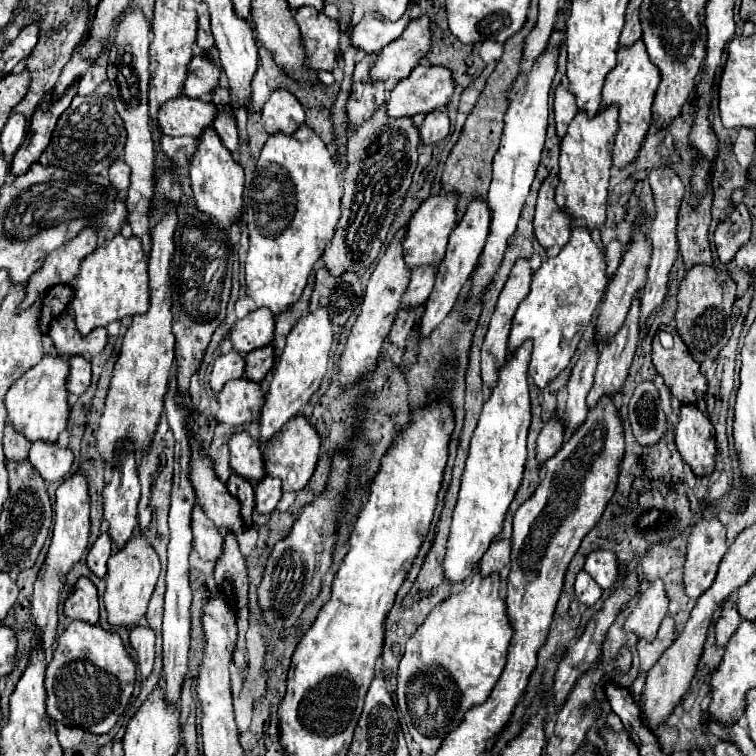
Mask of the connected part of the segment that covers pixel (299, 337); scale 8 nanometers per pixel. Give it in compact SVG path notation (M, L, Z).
M318 308L314 314L308 314L296 322L292 332L286 338L284 352L280 354L274 376L270 382L270 390L264 398L260 410L260 442L268 442L292 416L302 412L302 406L310 400L310 396L320 388L320 382L326 374L328 354L334 340L334 328L330 324L330 314L326 308Z

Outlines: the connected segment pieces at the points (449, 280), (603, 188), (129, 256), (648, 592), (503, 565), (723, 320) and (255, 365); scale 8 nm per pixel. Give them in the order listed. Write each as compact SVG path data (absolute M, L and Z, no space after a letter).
M474 198L470 202L464 218L452 230L450 240L448 240L446 256L444 256L442 264L438 266L438 272L436 272L436 284L434 284L426 304L424 304L426 310L424 310L424 316L420 320L420 336L422 338L426 338L448 316L448 312L456 304L456 300L460 296L460 290L468 282L468 278L470 278L470 274L472 274L482 250L484 250L484 244L486 244L486 238L488 238L488 232L490 232L490 220L492 220L492 214L490 214L488 202L482 200L482 198Z
M562 82L554 94L556 136L560 140L564 138L560 144L560 174L558 174L560 184L556 188L556 204L560 206L560 210L568 212L572 220L584 218L586 228L592 232L592 230L600 230L606 220L606 196L608 196L608 180L612 166L612 146L618 132L618 108L612 106L600 110L596 118L588 118L584 116L584 112L578 114L576 112L578 112L576 102L568 92L566 82Z
M122 234L110 236L82 260L74 284L74 296L70 300L70 310L78 330L84 336L98 326L108 326L114 320L136 316L148 310L148 260L144 256L140 238L124 238Z
M662 580L648 582L648 586L638 596L638 604L630 612L624 630L628 634L652 642L656 638L656 632L666 612L668 612L668 596L664 590L664 582Z
M494 540L488 548L488 552L480 560L480 576L488 574L500 574L500 580L504 584L508 572L510 572L510 542L508 540Z
M696 264L686 272L684 280L680 282L680 290L678 290L678 310L676 310L678 326L676 326L676 330L678 330L680 338L684 340L684 344L688 346L694 360L698 360L698 362L704 362L706 358L714 360L718 356L718 352L726 346L726 342L732 334L732 304L734 304L734 300L736 300L736 282L724 268Z
M264 346L262 350L258 348L256 352L246 354L244 362L246 362L246 378L252 382L260 382L274 364L274 348L268 346Z

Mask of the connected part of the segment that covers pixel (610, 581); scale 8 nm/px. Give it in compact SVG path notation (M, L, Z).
M596 550L596 552L592 552L592 554L586 558L584 570L596 580L596 584L598 584L602 590L608 590L608 588L612 588L612 586L616 584L616 580L618 580L620 564L618 564L616 554L608 552L608 550Z

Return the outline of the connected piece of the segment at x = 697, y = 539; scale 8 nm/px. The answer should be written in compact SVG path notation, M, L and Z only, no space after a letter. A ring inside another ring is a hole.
M702 518L692 528L684 562L684 588L690 598L700 598L712 586L726 550L726 528L718 518Z

